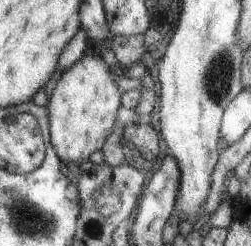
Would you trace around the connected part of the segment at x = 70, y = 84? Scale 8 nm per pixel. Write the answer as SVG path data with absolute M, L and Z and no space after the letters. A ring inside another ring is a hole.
M83 54L75 60L64 72L58 74L49 86L49 100L46 102L49 124L49 141L61 162L86 161L97 150L101 150L110 131L116 126L116 109L119 107L121 94L114 82L112 67L108 67L98 55Z

